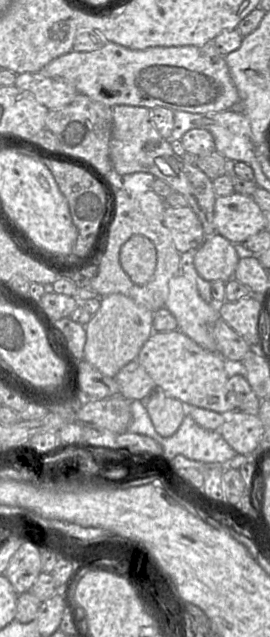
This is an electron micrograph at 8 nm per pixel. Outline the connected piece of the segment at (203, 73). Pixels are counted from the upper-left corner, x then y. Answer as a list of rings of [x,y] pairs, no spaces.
[[[108,41],[98,50],[90,52],[72,50],[63,54],[49,62],[39,72],[56,80],[65,80],[73,85],[78,93],[83,93],[109,107],[115,105],[140,106],[148,109],[165,107],[173,111],[203,114],[228,110],[239,100],[225,57],[214,48],[212,43],[203,46],[157,46],[133,50]]]

